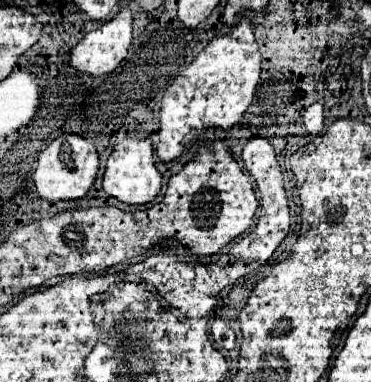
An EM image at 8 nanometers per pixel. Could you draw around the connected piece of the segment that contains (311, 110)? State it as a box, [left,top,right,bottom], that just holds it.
[304,103,325,135]

